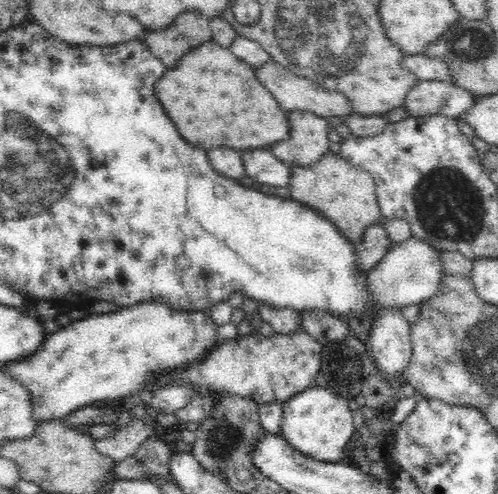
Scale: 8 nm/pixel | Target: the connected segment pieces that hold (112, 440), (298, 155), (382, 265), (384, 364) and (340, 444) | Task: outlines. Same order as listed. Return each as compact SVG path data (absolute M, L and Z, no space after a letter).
M132 416L132 420L127 425L118 426L115 435L94 439L93 443L100 453L113 457L116 462L122 462L124 458L133 456L142 442L150 439L153 428L153 419L151 423L146 423Z
M304 111L286 113L292 125L289 138L268 148L278 161L307 167L331 152L327 137L330 126L323 116Z
M410 237L404 242L396 243L384 255L378 264L368 270L369 284L373 286L377 300L394 308L403 308L410 304L423 303L436 296L441 290L442 278L446 276L444 261L440 250L418 238Z
M386 311L378 314L372 323L370 334L370 347L373 359L380 372L384 374L384 379L393 383L401 382L403 370L408 366L412 356L411 326L400 311Z
M312 386L281 403L283 421L279 434L294 450L307 458L327 463L340 462L348 454L346 446L355 429L348 401L349 399L338 395L334 390Z

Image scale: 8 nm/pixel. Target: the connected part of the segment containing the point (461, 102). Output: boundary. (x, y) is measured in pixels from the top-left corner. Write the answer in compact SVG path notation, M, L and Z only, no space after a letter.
M417 80L402 107L409 116L444 115L455 119L472 108L476 96L452 83Z

